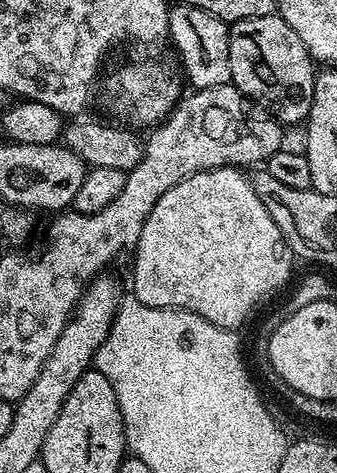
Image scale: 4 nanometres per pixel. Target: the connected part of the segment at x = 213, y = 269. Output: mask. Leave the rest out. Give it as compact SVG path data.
M217 167L211 171L197 171L192 177L182 179L176 185L172 185L172 189L168 189L164 193L164 197L160 197L160 201L156 201L152 213L148 213L148 217L140 229L138 246L132 252L132 258L134 258L133 298L139 299L141 303L149 307L175 307L178 311L196 313L200 317L212 321L212 325L217 327L238 329L238 326L253 313L254 306L265 295L272 294L277 287L282 287L289 281L291 249L286 244L286 238L280 233L276 221L272 221L268 209L264 209L264 201L260 201L260 197L256 197L250 179L242 175L245 174L236 167Z

